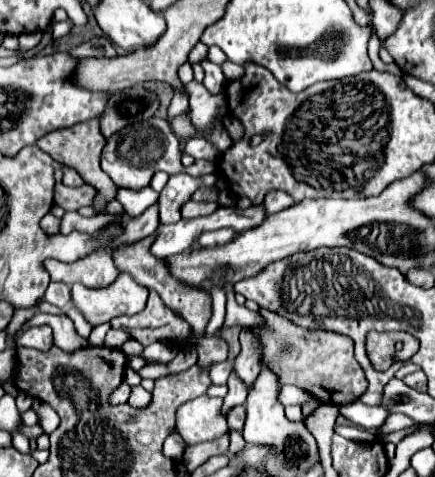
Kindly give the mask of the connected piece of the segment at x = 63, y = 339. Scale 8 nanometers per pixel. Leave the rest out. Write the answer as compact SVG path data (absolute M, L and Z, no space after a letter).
M36 313L32 319L25 322L23 326L16 333L15 339L24 333L27 329L39 326L50 325L52 331L54 331L54 345L66 353L72 353L76 349L82 349L86 347L86 339L82 339L76 329L74 329L74 323L66 317L66 315L50 315L50 313Z

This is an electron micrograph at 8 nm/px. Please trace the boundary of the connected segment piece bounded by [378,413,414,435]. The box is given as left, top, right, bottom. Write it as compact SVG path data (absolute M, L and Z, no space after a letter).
M390 413L384 421L384 425L378 429L380 435L388 435L392 431L398 431L398 429L404 429L404 427L410 427L414 425L414 421L410 421L406 415L400 415L400 413Z

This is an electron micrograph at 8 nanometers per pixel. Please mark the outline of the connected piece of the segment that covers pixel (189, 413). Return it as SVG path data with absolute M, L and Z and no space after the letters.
M202 395L184 403L176 411L176 431L186 445L222 437L228 431L226 417L222 415L222 399Z

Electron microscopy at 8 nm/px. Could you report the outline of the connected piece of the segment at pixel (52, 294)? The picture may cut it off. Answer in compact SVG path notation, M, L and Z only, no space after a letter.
M52 281L46 291L46 301L52 305L58 305L58 307L66 307L70 301L70 285Z

